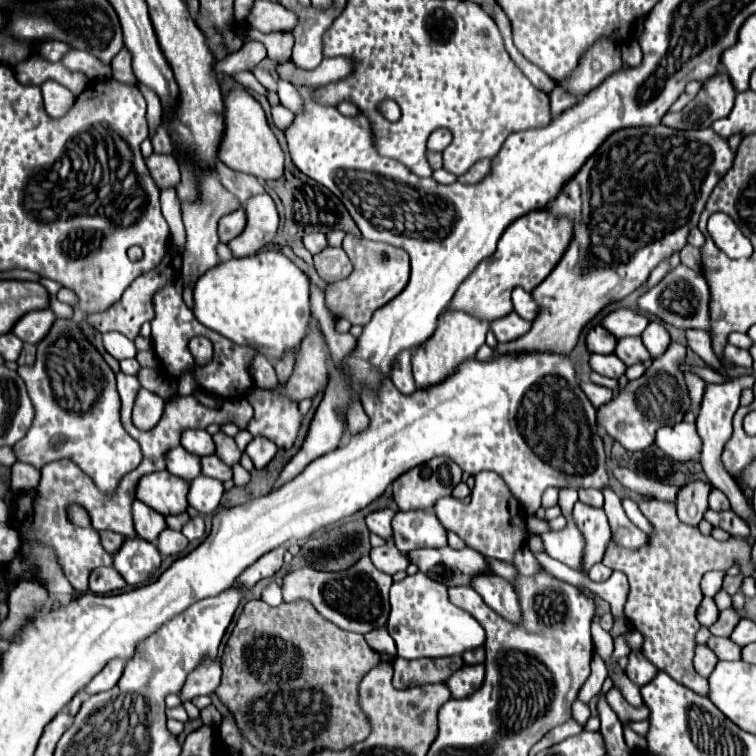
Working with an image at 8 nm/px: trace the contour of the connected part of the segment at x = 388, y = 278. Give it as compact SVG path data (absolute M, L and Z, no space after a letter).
M346 234L342 248L352 260L354 270L348 278L326 284L326 290L324 290L326 306L336 318L344 318L350 324L364 326L370 322L376 308L382 308L406 288L408 272L410 272L408 254L402 248L396 248L392 244L372 242L366 238L356 238L352 234Z

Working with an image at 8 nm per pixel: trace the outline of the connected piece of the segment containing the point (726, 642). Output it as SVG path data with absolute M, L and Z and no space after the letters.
M712 636L706 644L710 650L714 650L714 654L720 660L740 660L740 646L736 646L730 638L714 638Z

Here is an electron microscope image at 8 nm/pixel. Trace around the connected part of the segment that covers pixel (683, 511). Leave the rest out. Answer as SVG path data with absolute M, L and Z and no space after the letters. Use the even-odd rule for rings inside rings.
M688 482L678 490L676 504L678 504L678 518L684 524L698 526L698 522L703 519L704 513L708 509L708 494L712 486L710 482Z

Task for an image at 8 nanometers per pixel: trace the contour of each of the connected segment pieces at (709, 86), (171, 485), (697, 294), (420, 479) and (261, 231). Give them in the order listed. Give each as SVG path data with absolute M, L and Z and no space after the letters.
M718 72L704 80L698 96L682 110L668 112L662 122L670 128L678 130L694 130L694 128L710 128L714 120L730 114L736 98L736 88L726 72Z
M168 470L146 474L136 486L136 498L164 516L184 512L188 508L186 494L188 482L176 478Z
M678 264L672 268L652 290L648 290L640 300L638 306L644 312L650 312L658 316L662 322L672 324L676 328L702 328L710 330L710 316L708 316L708 302L710 302L710 292L704 276L684 264Z
M436 456L432 460L428 460L426 464L420 464L412 470L408 470L406 474L402 474L400 478L396 478L394 486L394 500L398 504L400 510L424 510L424 508L432 508L434 502L442 496L450 496L452 488L460 482L462 478L462 470L460 466L456 466L450 458L446 456Z
M268 194L252 196L246 202L246 228L228 242L234 258L250 256L272 242L278 230L278 210Z

